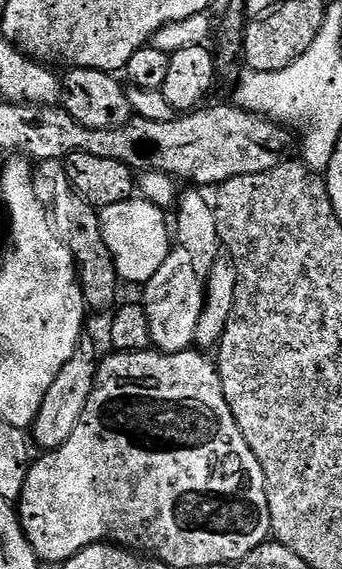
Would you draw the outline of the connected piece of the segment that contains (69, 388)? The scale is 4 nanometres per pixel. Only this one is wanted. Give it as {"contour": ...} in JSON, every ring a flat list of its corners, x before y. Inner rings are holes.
{"contour":[[88,338,81,339,80,347,62,366,58,378,54,378,54,386,46,390,46,398,42,398,42,406,34,418,30,429,30,440,37,449,44,452,52,452,55,448,60,448,70,434,78,426,78,418,82,418,82,410,86,410,86,402,90,402,90,394,96,385,96,370,98,367,98,355,96,348,88,341]]}

